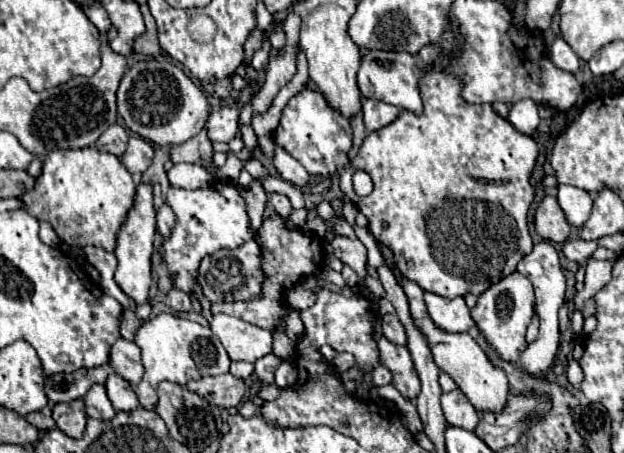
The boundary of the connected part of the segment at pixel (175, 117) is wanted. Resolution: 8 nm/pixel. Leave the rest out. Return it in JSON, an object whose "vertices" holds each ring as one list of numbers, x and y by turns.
{"vertices":[[166,56,134,62,122,76,116,96,118,114,124,118,126,126,134,134,158,146,188,142,204,128,210,114,208,98,202,88,176,62]]}

